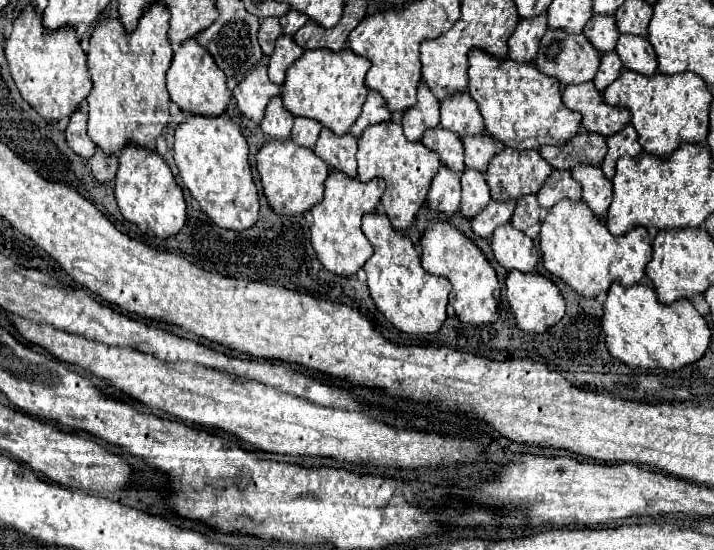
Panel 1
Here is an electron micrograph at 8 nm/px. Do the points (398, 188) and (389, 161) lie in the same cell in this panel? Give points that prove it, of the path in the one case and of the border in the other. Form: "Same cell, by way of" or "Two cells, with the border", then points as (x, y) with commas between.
Same cell, by way of (391, 178)

